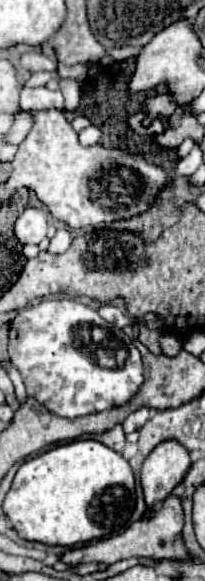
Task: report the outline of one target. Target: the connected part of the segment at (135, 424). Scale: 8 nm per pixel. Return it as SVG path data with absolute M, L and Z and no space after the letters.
M139 407L137 411L133 411L133 415L129 415L125 421L123 421L123 429L125 433L131 433L131 431L137 431L145 425L145 421L151 417L151 409L149 407Z

